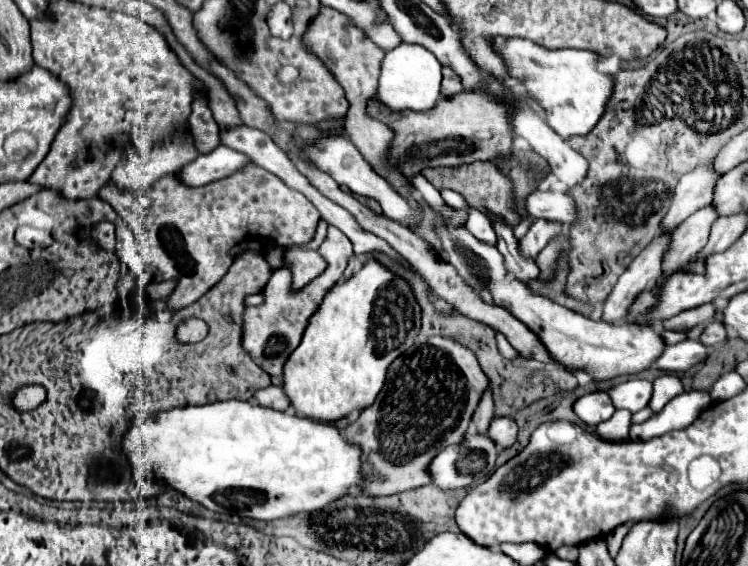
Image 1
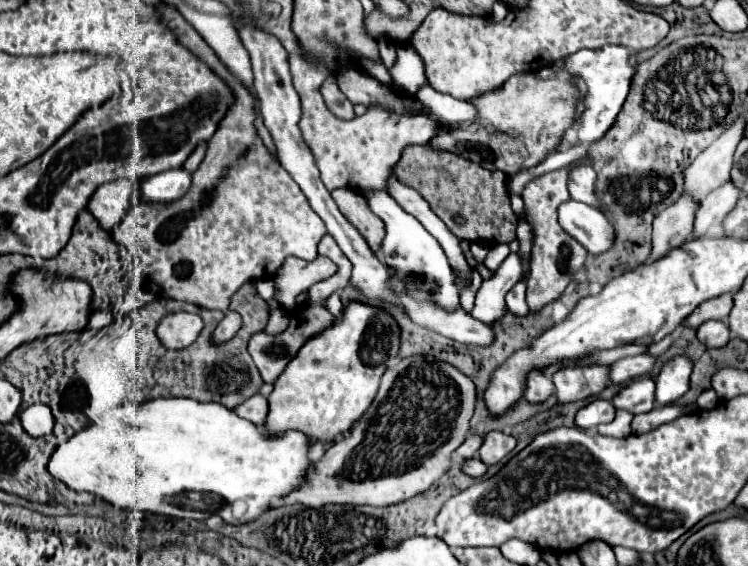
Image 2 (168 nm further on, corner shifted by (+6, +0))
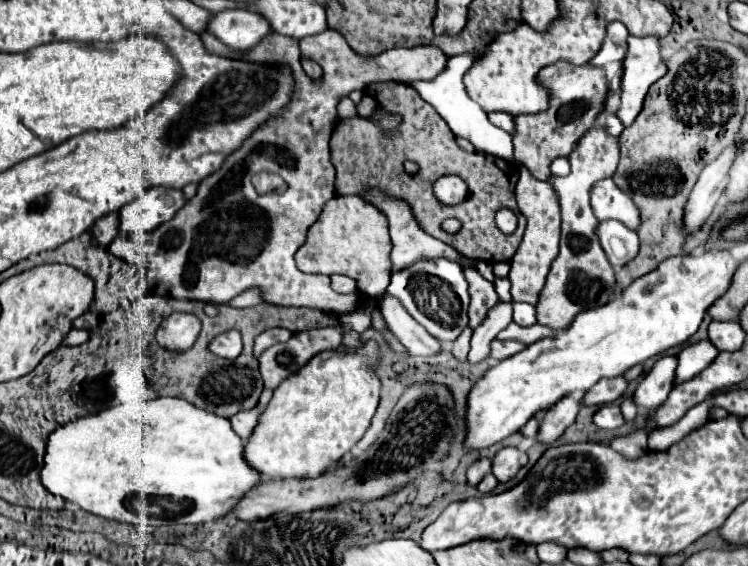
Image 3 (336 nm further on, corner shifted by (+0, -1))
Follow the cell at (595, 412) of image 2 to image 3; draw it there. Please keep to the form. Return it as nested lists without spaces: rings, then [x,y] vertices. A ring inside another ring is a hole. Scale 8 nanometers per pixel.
[[[608,404],[602,406],[596,414],[594,414],[594,424],[602,430],[616,430],[624,424],[624,416],[620,412],[620,406],[616,404]]]

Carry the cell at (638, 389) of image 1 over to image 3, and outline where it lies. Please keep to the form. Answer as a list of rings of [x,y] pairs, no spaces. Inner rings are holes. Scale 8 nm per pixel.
[[[664,356],[644,376],[634,392],[634,404],[644,410],[656,410],[662,406],[672,390],[672,374],[676,370],[676,358]]]

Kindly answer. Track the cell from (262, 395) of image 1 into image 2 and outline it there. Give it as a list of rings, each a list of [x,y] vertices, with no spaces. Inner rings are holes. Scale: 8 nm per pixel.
[[[256,393],[254,397],[250,397],[250,399],[246,399],[242,405],[238,405],[238,407],[234,409],[234,413],[236,413],[238,417],[248,419],[248,421],[254,423],[254,425],[264,425],[266,415],[268,415],[268,401],[266,401],[266,397],[262,397],[262,395]]]

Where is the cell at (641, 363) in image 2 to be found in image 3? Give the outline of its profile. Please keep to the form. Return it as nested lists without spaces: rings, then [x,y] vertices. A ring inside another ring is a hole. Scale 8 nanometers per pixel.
[[[624,374],[614,376],[614,378],[602,378],[596,386],[592,386],[592,390],[586,392],[584,404],[608,404],[620,398],[626,392],[628,384],[630,382],[624,378]]]

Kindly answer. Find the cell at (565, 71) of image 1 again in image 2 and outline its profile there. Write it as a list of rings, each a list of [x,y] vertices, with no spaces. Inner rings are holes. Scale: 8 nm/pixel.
[[[604,45],[600,49],[582,49],[564,59],[566,61],[564,75],[574,77],[574,81],[586,89],[582,97],[582,103],[584,103],[584,111],[580,115],[582,125],[578,129],[578,139],[582,143],[592,143],[602,139],[606,131],[614,125],[618,113],[622,111],[622,105],[630,91],[630,81],[636,71],[636,65],[630,61],[630,57],[632,57],[632,51],[626,47]]]

